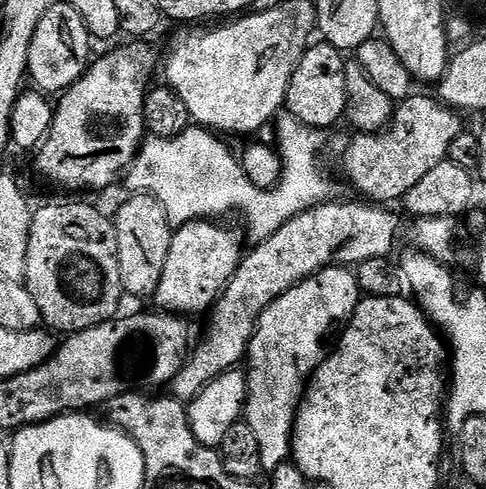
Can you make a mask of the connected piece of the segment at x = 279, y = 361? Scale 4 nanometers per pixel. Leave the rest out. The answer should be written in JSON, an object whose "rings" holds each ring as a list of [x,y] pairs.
{"rings":[[[329,267],[319,269],[313,277],[298,282],[277,301],[270,303],[270,307],[266,307],[266,311],[260,316],[246,358],[248,399],[244,402],[243,420],[247,421],[250,431],[254,431],[258,438],[258,448],[262,450],[262,470],[277,469],[289,460],[292,451],[292,428],[296,425],[296,413],[304,400],[304,390],[308,388],[316,368],[328,358],[334,339],[339,338],[348,326],[348,320],[354,315],[361,296],[360,284],[351,268]]]}

